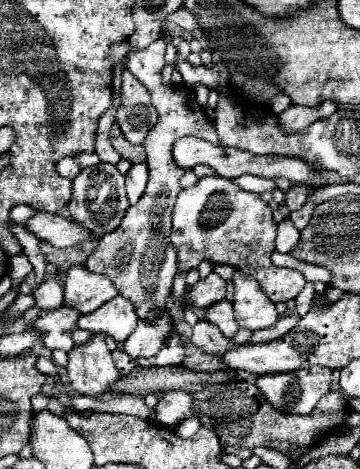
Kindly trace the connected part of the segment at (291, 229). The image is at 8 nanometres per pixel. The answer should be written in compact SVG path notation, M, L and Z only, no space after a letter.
M283 219L277 225L277 241L275 241L275 249L281 253L291 253L291 249L299 243L299 229L291 223L291 219Z

